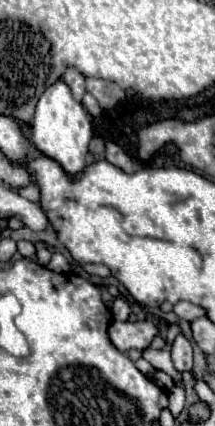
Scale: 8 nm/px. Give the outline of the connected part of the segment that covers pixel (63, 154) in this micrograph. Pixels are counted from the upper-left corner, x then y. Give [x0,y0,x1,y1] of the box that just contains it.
[32,81,92,177]

